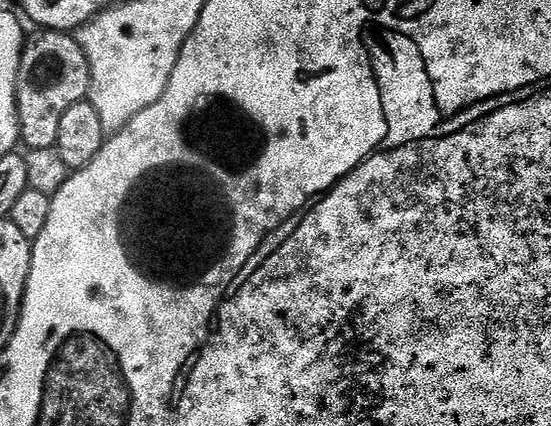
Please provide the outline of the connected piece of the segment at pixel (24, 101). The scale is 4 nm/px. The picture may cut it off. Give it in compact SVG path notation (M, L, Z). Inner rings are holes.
M40 31L37 34L37 37L27 38L18 67L18 83L16 84L20 141L25 150L53 148L58 139L58 127L62 124L62 115L66 115L66 110L74 107L74 103L85 100L90 87L88 60L75 36L64 31Z

